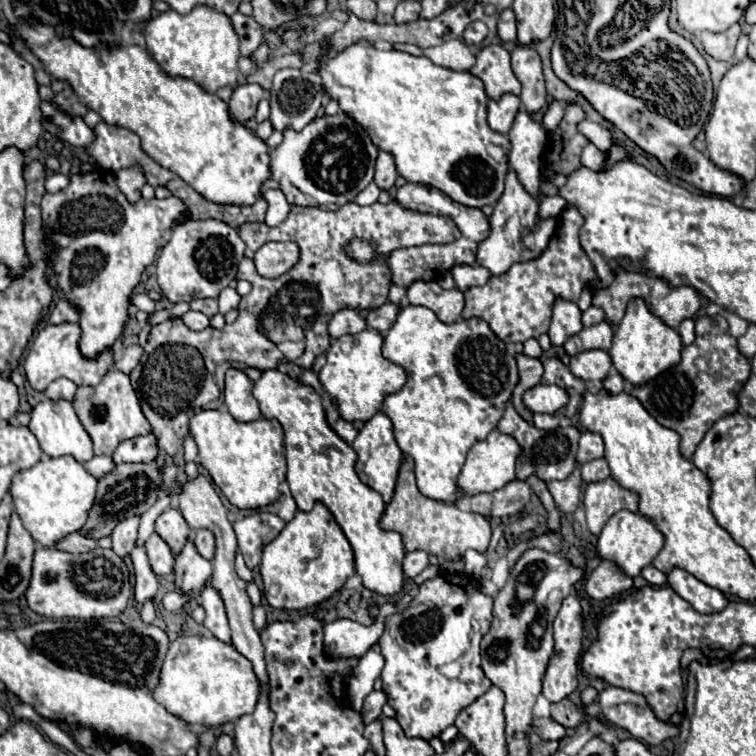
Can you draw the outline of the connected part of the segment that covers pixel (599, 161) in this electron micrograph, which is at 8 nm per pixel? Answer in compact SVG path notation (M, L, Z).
M587 144L583 154L581 154L581 164L591 168L591 170L601 170L605 166L605 160L607 160L607 154L601 152L595 144Z

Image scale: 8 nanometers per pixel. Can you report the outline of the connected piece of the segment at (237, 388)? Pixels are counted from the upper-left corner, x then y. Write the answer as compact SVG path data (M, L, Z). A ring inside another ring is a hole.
M237 368L227 370L225 374L225 390L223 390L223 402L229 410L229 414L239 422L251 422L259 420L259 404L253 398L253 382Z

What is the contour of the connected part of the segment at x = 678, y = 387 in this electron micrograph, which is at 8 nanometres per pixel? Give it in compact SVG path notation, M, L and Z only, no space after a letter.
M701 316L695 320L695 340L683 348L683 358L649 384L633 388L633 396L665 428L681 434L681 454L691 458L705 432L725 414L737 412L737 392L751 374L749 360L739 352L737 338L729 334L723 316Z

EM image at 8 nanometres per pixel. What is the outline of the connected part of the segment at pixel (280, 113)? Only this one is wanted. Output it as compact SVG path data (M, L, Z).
M305 66L301 70L297 68L283 68L275 74L273 80L273 88L271 88L271 124L275 130L301 130L305 128L315 116L317 110L321 108L321 100L323 100L323 86L321 86L321 78L313 72L311 66Z

